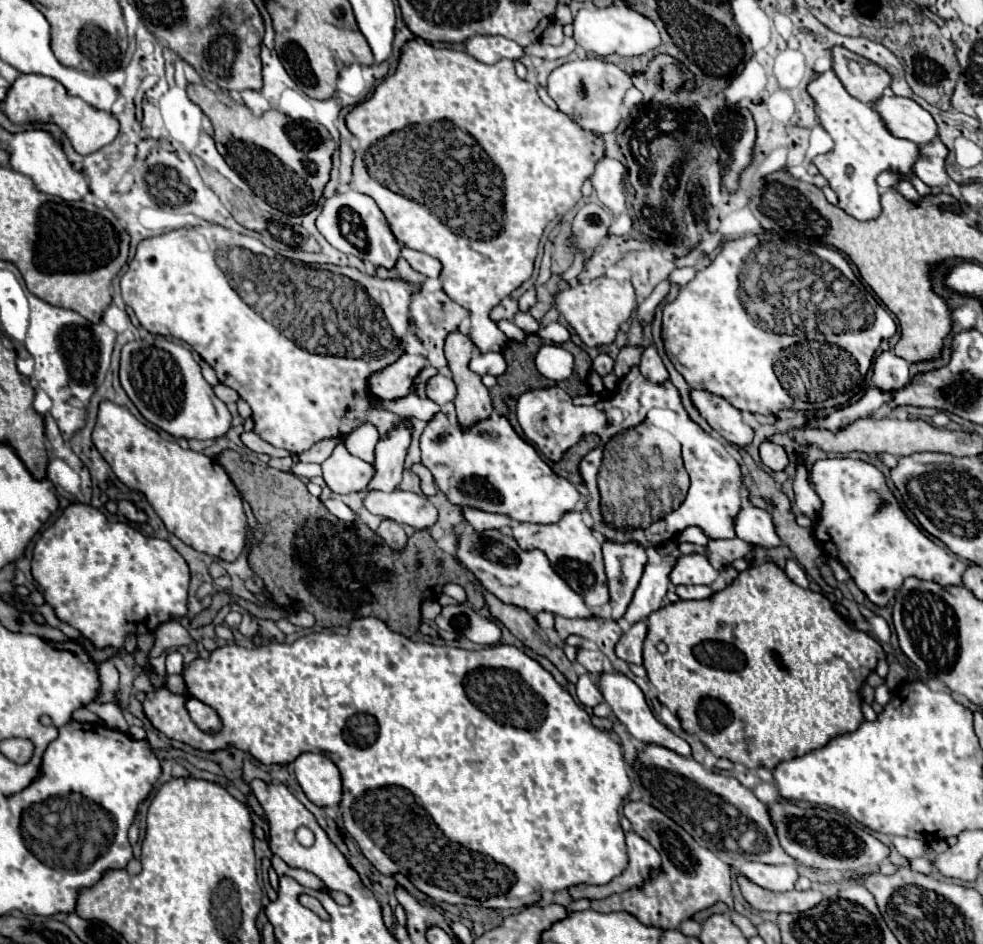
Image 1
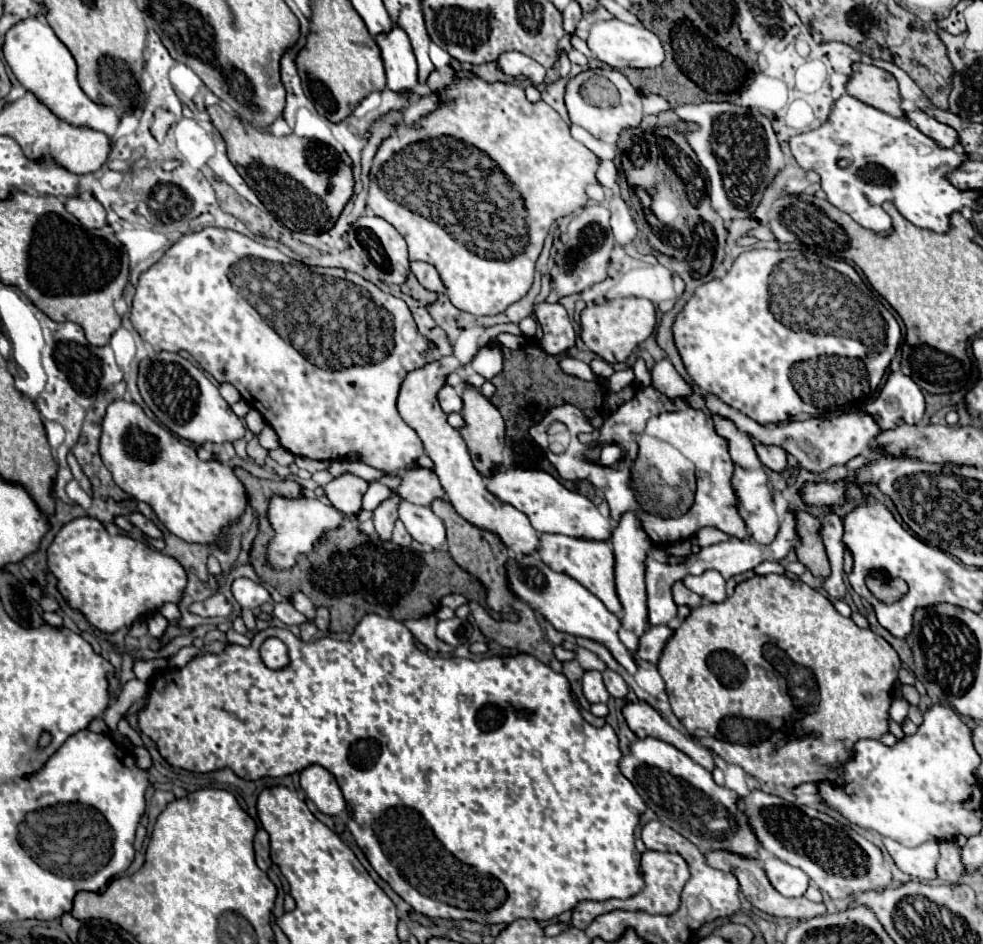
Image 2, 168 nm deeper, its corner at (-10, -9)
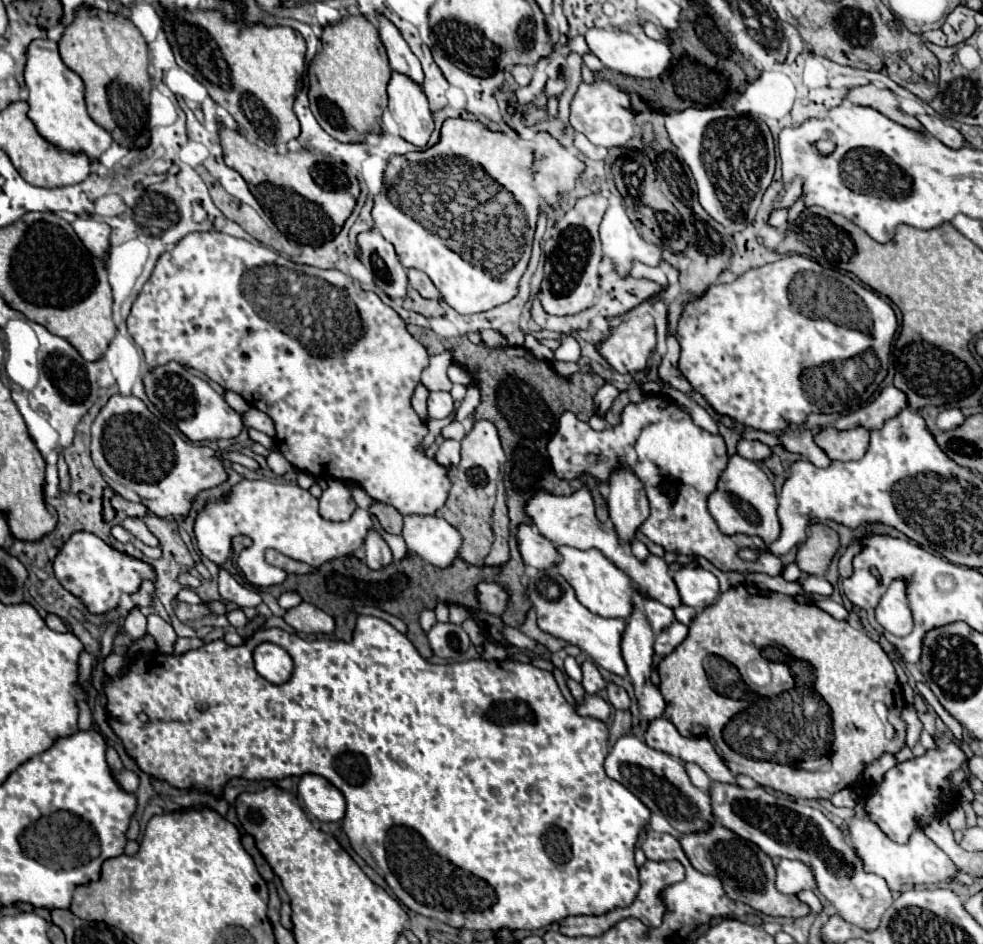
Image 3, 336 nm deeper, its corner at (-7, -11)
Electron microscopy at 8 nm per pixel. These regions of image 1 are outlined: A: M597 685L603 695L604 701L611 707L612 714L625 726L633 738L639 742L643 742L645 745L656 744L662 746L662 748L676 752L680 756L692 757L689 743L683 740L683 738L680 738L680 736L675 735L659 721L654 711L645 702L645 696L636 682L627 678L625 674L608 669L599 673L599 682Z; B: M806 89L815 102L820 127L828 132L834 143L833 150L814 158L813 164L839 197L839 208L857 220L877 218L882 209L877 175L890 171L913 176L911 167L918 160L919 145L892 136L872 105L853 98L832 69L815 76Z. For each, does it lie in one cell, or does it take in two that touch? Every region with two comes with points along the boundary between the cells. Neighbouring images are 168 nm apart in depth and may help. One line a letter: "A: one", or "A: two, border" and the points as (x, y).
A: one
B: one

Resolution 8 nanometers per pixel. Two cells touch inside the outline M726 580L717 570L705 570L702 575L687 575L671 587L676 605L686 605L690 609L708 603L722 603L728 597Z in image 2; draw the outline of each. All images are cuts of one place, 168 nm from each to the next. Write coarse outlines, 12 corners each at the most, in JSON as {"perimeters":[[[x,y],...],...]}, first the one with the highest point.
{"perimeters":[[[717,570],[682,582],[705,603],[728,597],[726,580]],[[682,580],[672,585],[676,605],[690,609],[705,603]]]}

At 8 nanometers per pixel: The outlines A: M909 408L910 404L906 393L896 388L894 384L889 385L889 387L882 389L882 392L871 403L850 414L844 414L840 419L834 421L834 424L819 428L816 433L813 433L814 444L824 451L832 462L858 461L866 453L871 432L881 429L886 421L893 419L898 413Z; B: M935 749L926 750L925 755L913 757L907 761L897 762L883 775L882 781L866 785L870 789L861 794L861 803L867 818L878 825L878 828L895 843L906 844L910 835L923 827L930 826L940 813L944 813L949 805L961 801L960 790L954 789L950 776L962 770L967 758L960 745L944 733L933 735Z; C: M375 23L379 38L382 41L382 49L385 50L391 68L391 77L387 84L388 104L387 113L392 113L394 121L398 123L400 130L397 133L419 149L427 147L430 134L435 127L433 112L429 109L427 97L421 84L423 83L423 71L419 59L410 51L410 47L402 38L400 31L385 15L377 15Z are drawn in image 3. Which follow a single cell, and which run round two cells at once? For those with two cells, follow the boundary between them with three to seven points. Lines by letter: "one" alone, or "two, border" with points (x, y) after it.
A: two, border (833, 425), (843, 429), (863, 426), (871, 431)
B: one
C: two, border (391, 70), (403, 72), (420, 84)

